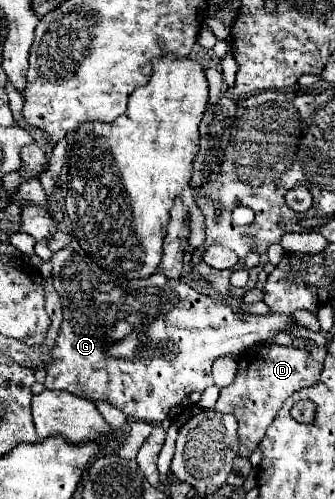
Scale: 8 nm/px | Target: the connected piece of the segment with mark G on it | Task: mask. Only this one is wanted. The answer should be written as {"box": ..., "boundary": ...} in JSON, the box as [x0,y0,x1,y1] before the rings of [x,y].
{"box":[45,237,319,423],"boundary":[[[71,237],[67,247],[55,251],[49,263],[53,265],[53,285],[63,305],[63,323],[57,343],[49,349],[45,389],[65,389],[93,403],[107,401],[125,415],[149,423],[161,423],[181,415],[191,405],[191,393],[193,403],[197,403],[201,393],[213,385],[211,365],[215,359],[239,355],[275,333],[287,331],[291,323],[319,331],[319,321],[311,313],[295,313],[295,317],[279,317],[279,313],[237,315],[223,299],[203,295],[185,281],[169,279],[163,273],[155,273],[149,279],[125,279],[117,273],[107,273],[87,257],[75,237]]]}

